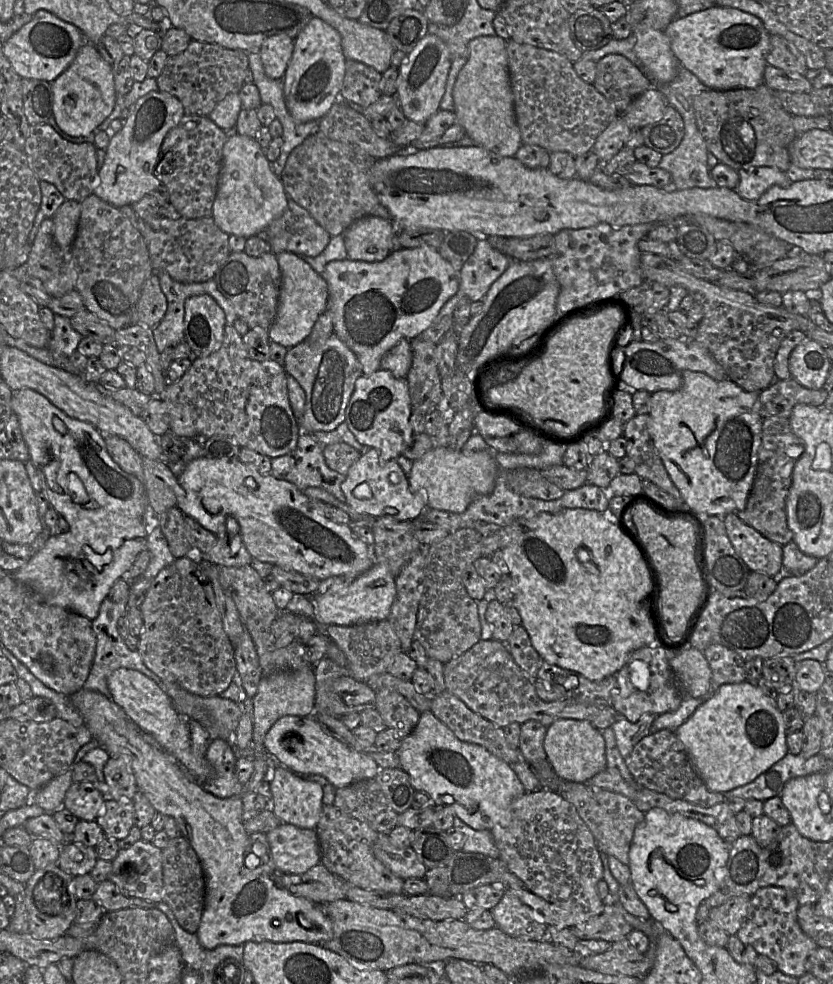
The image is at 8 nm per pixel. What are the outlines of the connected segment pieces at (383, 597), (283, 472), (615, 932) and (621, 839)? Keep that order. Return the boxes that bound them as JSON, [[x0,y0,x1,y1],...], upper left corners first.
[[310,562,396,626],[270,432,346,502],[569,905,634,944],[558,782,645,864]]

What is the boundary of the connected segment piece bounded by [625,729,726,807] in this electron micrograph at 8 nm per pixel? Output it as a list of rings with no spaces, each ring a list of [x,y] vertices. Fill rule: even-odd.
[[[664,729],[645,736],[625,758],[625,763],[633,781],[640,787],[702,807],[726,802],[724,794],[710,791],[706,787],[694,770],[683,744],[669,730]]]

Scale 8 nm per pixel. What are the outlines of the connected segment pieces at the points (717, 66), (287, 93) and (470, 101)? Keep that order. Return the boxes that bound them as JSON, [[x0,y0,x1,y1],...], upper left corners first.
[[665,6,770,90],[282,17,346,122],[453,36,522,157]]

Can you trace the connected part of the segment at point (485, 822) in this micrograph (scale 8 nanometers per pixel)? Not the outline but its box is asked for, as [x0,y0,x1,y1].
[397,711,525,830]

